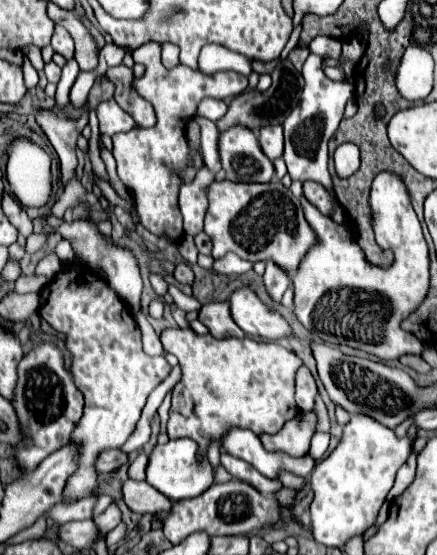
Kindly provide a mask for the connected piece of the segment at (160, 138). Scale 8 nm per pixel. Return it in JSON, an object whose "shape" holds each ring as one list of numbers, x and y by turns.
{"shape":[[146,64,146,72,142,78,134,80,134,88,138,90,140,96,150,100,150,104,156,110,158,122,152,128,134,126,126,134,112,136,112,142,114,142,112,154,116,158,118,178,124,182,124,186,128,186,128,190,132,192,132,196,136,200,140,222,156,224,154,204,162,204,160,194,164,192,166,184,158,184,158,192,156,192,154,182,166,182,168,170,184,164,184,152,188,152,186,138,182,134,184,124,188,124,188,120,194,118,196,106,200,104,202,98,208,98,208,96,218,98,218,100,234,98,248,88,248,80,246,80,246,76,242,76,238,72,216,72,214,76,204,76,198,70,192,70,182,64,172,70,166,70,162,76,148,76,148,64]]}

